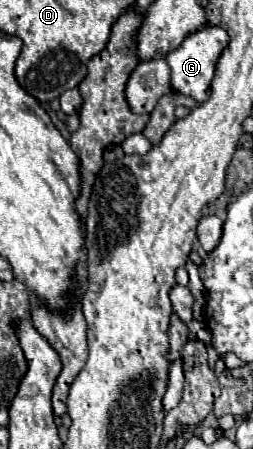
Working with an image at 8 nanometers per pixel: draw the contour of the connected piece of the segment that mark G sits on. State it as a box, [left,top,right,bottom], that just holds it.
[165,25,229,103]

